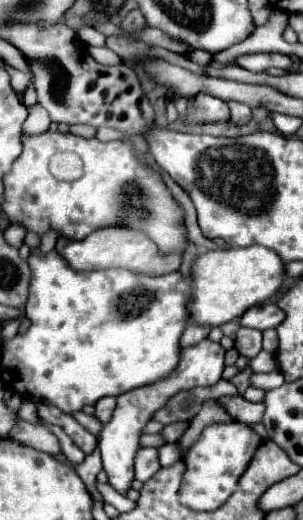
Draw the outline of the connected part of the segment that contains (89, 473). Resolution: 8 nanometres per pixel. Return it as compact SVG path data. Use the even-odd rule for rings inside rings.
M98 444L94 452L92 452L92 454L88 454L88 456L86 456L86 460L80 464L70 462L63 453L54 456L54 458L60 462L70 464L73 468L76 468L76 472L80 474L80 478L84 480L84 484L86 484L86 488L92 492L92 496L94 496L98 502L102 502L102 494L100 494L100 492L98 492L98 488L96 488L96 474L102 470Z

